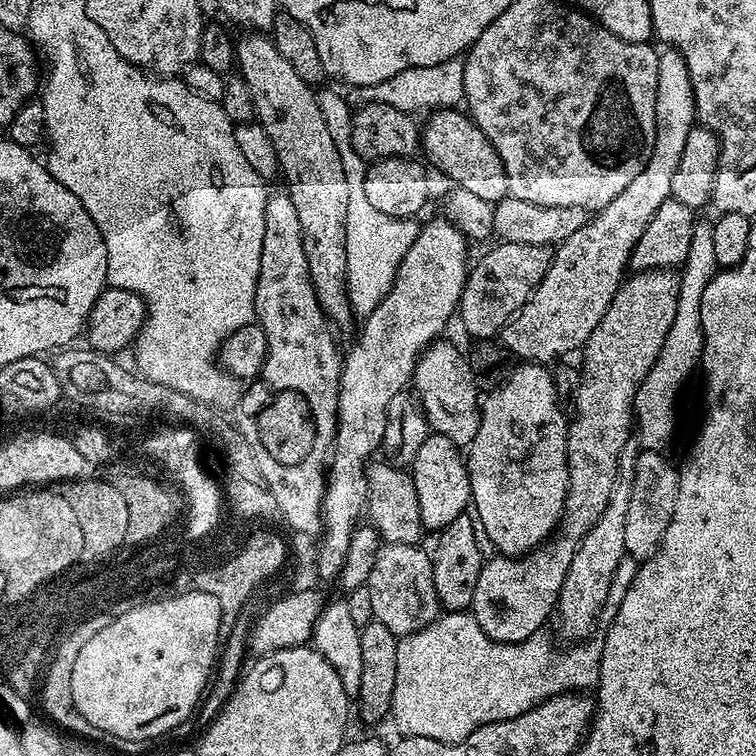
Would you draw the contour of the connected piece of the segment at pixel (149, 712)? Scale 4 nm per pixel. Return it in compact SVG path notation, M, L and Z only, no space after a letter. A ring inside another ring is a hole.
M184 596L184 600L164 600L149 599L147 603L134 605L132 609L120 617L116 617L108 626L102 628L98 633L78 651L78 656L74 660L74 670L71 675L70 687L73 691L73 704L78 713L94 726L97 733L105 732L108 736L113 736L113 741L119 740L149 740L155 741L155 736L164 736L167 732L172 732L188 715L190 717L197 711L197 704L200 702L200 695L203 694L204 687L213 674L216 667L217 653L220 646L219 640L219 620L220 610L217 600L212 600L209 596Z

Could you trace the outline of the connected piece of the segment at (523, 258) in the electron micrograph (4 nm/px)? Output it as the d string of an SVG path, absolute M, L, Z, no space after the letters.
M497 243L497 248L492 248L480 261L471 265L468 281L462 290L462 298L458 309L458 320L464 323L464 328L476 342L488 342L499 337L513 316L527 300L532 299L532 291L542 282L546 270L552 265L553 249L549 246L530 246L529 244Z

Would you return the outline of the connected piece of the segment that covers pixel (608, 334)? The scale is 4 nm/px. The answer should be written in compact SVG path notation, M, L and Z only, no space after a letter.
M667 268L635 272L629 275L614 294L602 322L590 334L582 349L584 369L580 372L580 385L576 388L576 417L571 417L568 425L568 493L564 512L554 535L545 540L540 547L523 556L501 556L499 554L485 559L474 586L474 598L470 609L472 616L486 630L494 642L520 644L534 633L541 631L544 623L557 611L559 592L566 580L567 571L574 561L575 552L584 536L591 529L610 500L618 474L618 458L626 440L634 434L634 398L641 382L646 378L649 368L656 365L664 345L666 334L674 323L674 310L678 310L679 275Z

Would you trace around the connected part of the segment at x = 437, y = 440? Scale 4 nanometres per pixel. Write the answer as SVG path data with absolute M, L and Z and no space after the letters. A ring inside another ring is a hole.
M429 434L412 459L410 475L418 494L418 510L425 529L445 528L447 524L454 522L454 518L465 515L472 498L468 466L461 449L450 442L450 438Z

